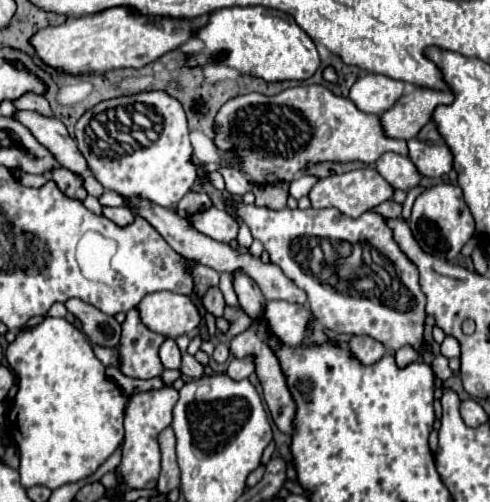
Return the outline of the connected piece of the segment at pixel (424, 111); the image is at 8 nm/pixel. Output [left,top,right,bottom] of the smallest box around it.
[381,85,453,139]

